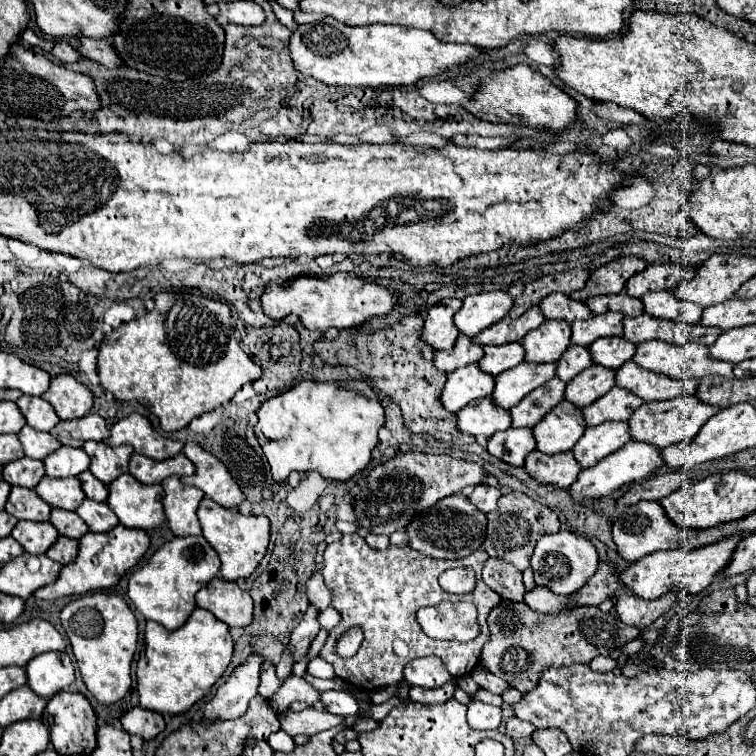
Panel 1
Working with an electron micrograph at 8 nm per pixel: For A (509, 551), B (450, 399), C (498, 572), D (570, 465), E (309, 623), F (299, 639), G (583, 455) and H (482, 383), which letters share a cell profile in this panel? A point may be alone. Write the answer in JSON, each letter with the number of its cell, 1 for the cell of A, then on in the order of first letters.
{"A":1,"B":2,"C":3,"D":4,"E":5,"F":5,"G":6,"H":2}

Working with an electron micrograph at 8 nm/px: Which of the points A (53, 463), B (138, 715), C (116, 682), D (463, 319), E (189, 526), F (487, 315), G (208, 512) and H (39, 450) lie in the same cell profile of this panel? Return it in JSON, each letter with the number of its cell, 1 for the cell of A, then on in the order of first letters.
{"A":1,"B":2,"C":3,"D":4,"E":5,"F":4,"G":6,"H":7}

